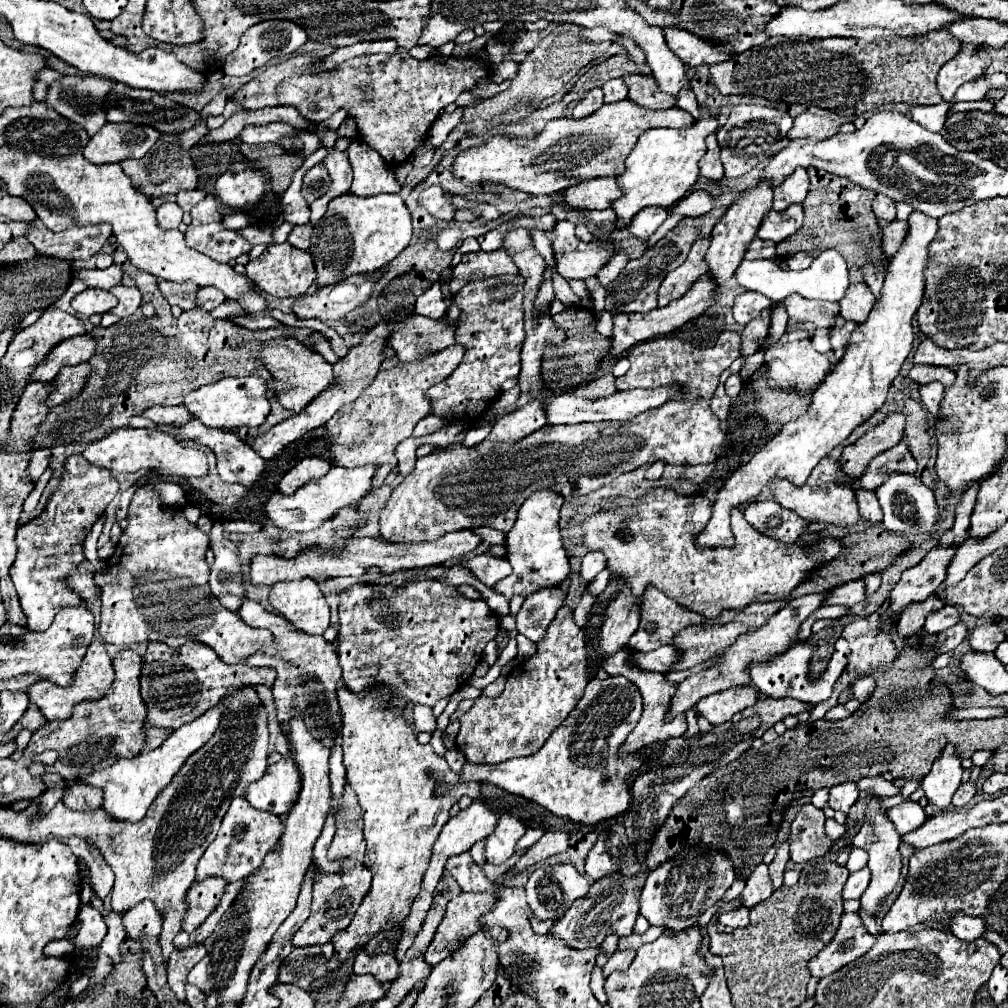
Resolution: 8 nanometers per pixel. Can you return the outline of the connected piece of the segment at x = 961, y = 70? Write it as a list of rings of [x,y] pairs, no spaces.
[[[962,44],[960,56],[956,60],[950,60],[944,64],[944,68],[938,72],[938,90],[942,98],[952,106],[956,90],[970,80],[978,80],[984,76],[984,70],[990,66],[992,58],[986,48],[980,48],[976,44]]]

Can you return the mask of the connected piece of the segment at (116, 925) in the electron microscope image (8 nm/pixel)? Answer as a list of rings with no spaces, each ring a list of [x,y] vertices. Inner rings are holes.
[[[95,894],[90,899],[90,904],[104,915],[108,927],[107,934],[98,947],[98,954],[106,954],[112,959],[113,963],[118,964],[121,960],[119,946],[127,936],[121,916],[114,911],[105,911],[102,900]]]

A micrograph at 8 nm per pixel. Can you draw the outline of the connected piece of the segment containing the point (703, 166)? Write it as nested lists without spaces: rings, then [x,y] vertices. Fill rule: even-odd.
[[[716,132],[706,138],[706,146],[708,146],[708,152],[700,160],[700,174],[708,180],[718,182],[724,178],[724,170],[722,170],[722,162],[720,162],[720,146],[716,142]]]

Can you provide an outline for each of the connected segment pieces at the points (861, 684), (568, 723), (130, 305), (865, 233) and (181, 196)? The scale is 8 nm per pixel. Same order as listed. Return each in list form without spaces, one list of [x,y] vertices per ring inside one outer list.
[[[866,676],[858,680],[853,685],[853,699],[860,701],[861,703],[866,702],[872,696],[875,690],[875,681],[871,676]]]
[[[612,676],[606,680],[592,678],[580,704],[572,710],[572,716],[564,720],[540,752],[496,766],[464,764],[460,780],[498,782],[498,786],[510,794],[532,800],[556,816],[572,818],[574,824],[596,826],[628,812],[630,808],[632,794],[628,780],[640,772],[648,754],[630,752],[620,756],[620,746],[634,730],[640,716],[642,696],[634,682],[624,676]]]
[[[120,284],[120,286],[114,286],[110,292],[118,298],[118,306],[112,308],[110,312],[120,318],[132,316],[138,310],[138,306],[142,304],[142,294],[138,288],[128,288],[128,286]]]
[[[808,168],[810,174],[810,196],[804,200],[804,212],[806,220],[804,226],[796,236],[790,236],[788,240],[778,244],[778,258],[788,258],[796,252],[808,252],[810,256],[818,256],[820,252],[832,248],[838,250],[850,270],[850,284],[864,282],[862,276],[862,266],[866,262],[876,264],[878,260],[884,260],[888,264],[888,256],[882,250],[882,228],[878,226],[878,220],[870,208],[876,192],[860,188],[852,184],[848,178],[820,172],[816,168]]]
[[[182,190],[176,195],[176,202],[183,212],[190,212],[206,195],[207,193],[202,190]]]

